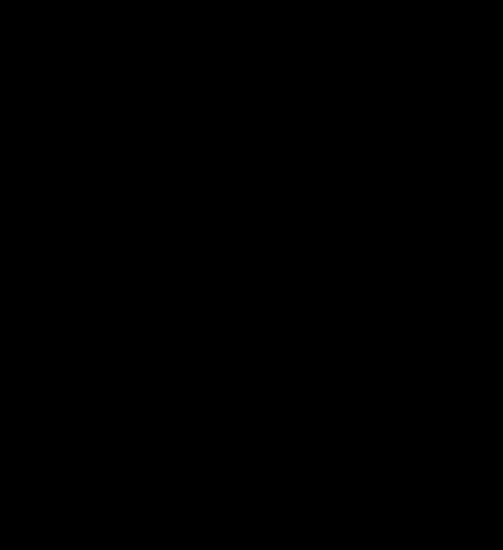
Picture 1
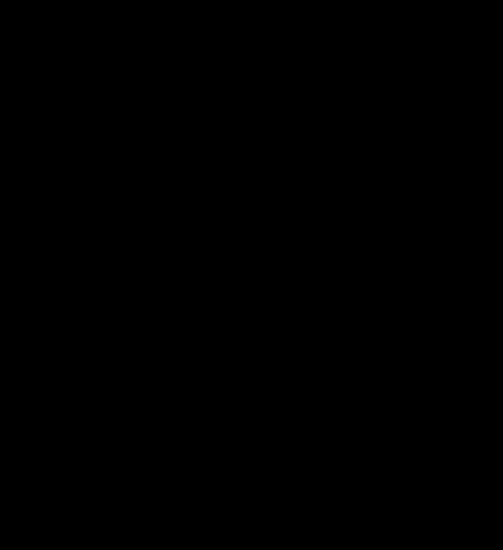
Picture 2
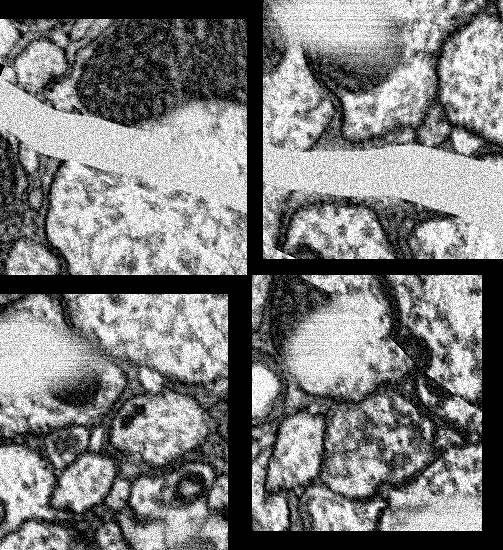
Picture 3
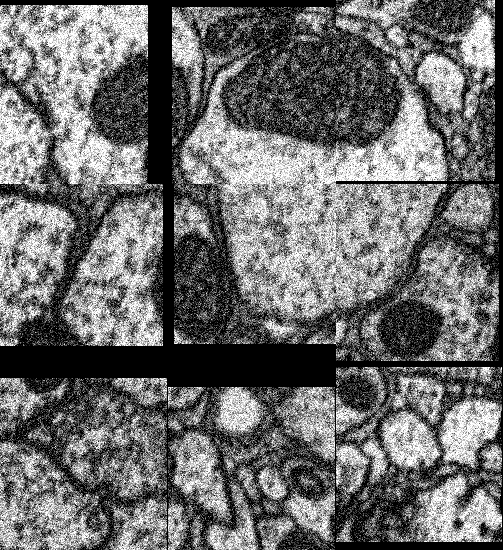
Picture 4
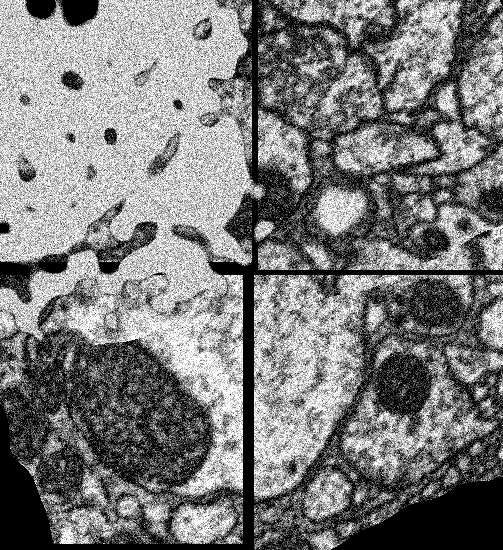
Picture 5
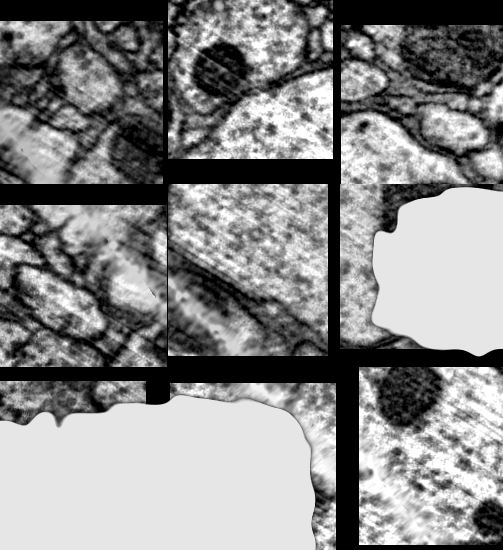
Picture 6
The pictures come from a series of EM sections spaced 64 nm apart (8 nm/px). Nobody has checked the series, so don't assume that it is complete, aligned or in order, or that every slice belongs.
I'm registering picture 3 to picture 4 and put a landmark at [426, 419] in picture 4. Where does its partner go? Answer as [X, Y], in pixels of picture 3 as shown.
[62, 470]

